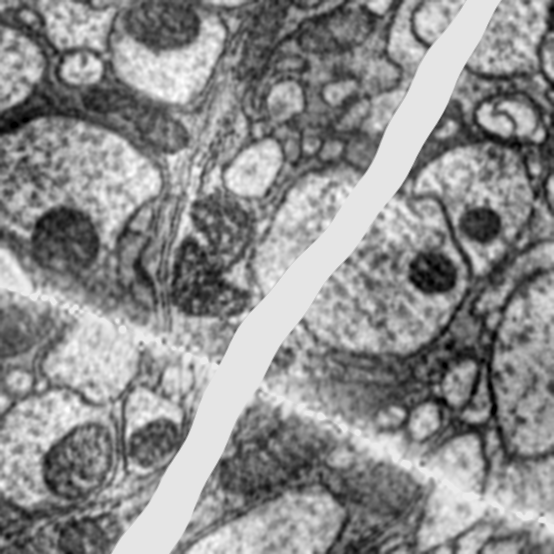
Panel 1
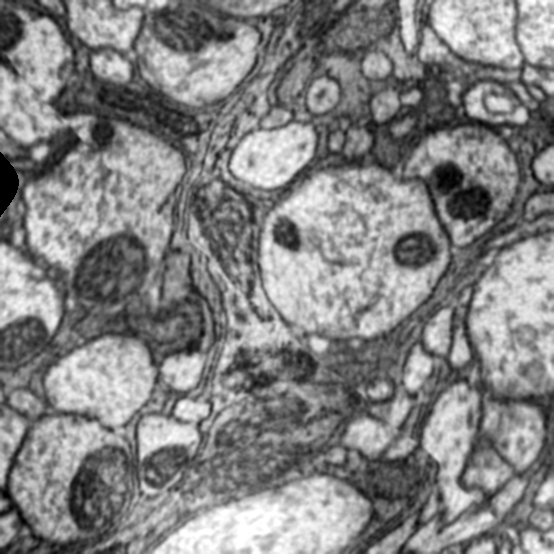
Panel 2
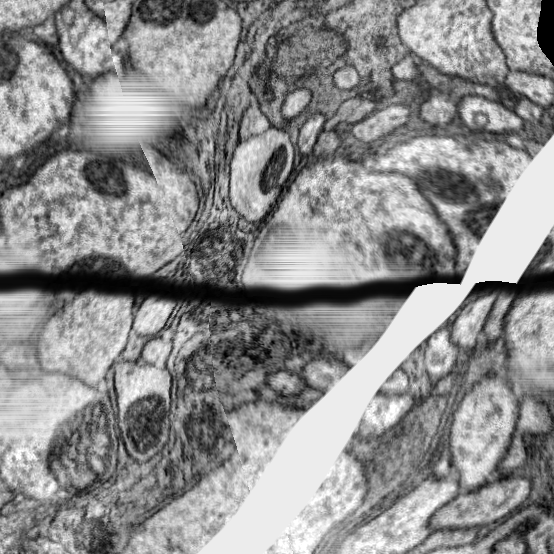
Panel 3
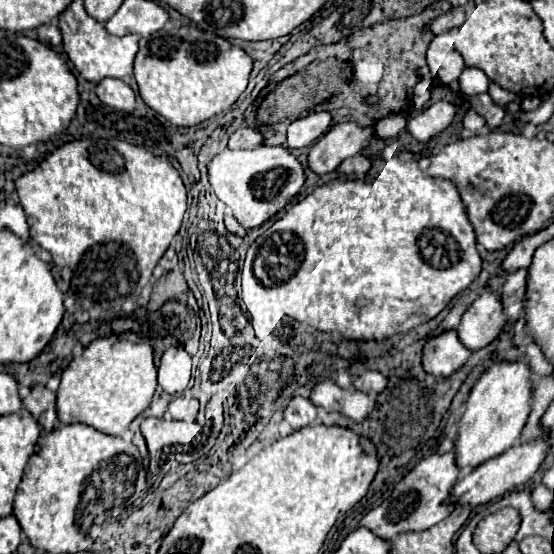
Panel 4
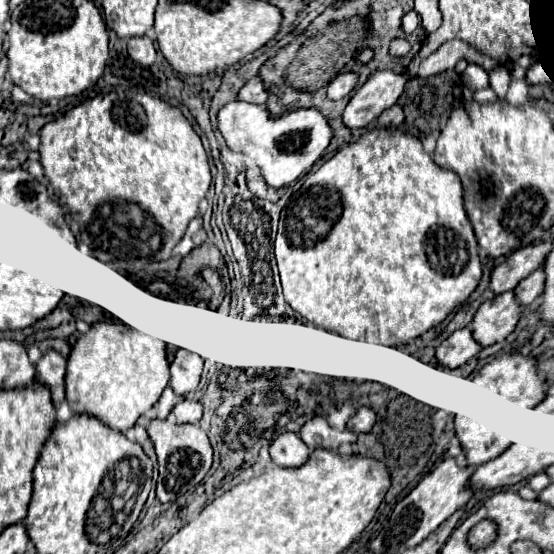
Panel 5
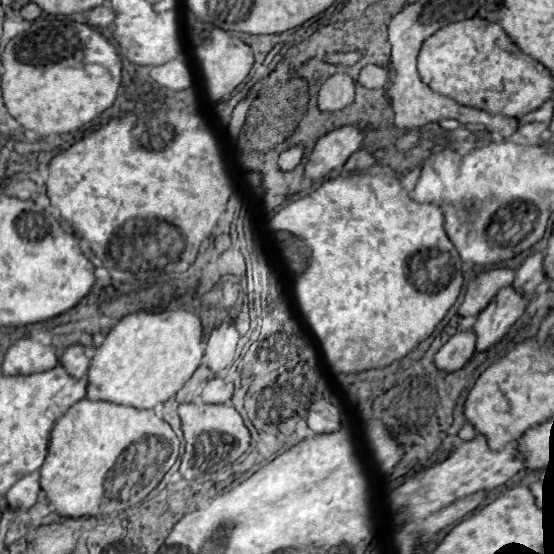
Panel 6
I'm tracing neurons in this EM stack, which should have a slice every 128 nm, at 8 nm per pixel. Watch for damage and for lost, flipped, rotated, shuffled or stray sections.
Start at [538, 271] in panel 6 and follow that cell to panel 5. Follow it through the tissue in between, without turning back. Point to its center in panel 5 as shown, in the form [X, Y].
[530, 290]

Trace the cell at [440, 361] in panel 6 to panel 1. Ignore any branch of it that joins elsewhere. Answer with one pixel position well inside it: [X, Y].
[424, 420]

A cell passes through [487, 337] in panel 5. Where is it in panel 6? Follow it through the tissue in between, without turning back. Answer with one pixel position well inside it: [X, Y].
[508, 308]

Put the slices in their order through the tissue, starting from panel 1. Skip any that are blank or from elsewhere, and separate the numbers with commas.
1, 2, 3, 4, 5, 6

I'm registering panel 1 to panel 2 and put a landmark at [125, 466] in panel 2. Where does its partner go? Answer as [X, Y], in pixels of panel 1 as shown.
[115, 443]

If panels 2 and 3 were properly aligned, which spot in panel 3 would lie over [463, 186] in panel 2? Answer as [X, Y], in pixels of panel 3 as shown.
[475, 197]

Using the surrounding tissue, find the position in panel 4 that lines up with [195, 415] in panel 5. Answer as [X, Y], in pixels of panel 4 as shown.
[193, 413]

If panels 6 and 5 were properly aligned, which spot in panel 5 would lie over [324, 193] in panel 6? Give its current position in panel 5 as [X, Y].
[364, 145]

